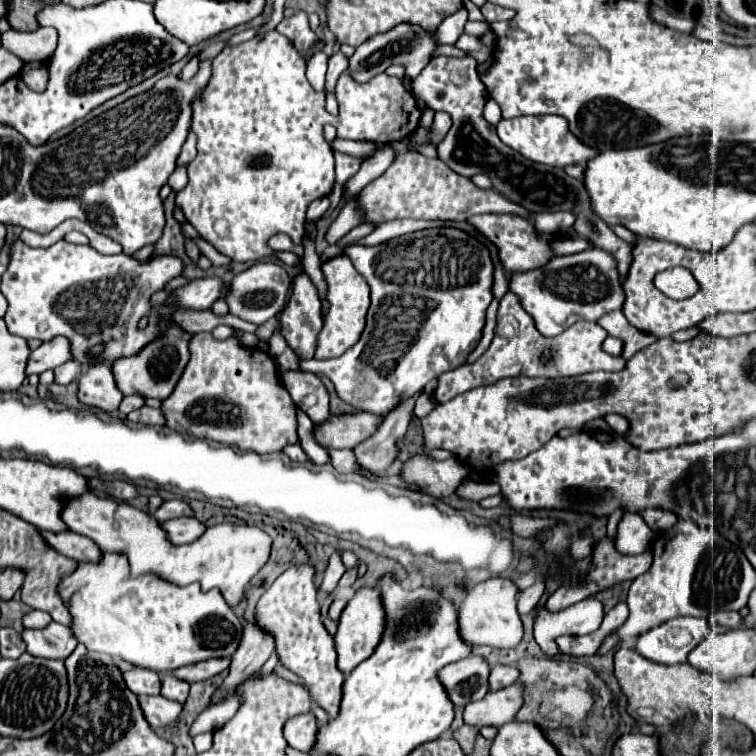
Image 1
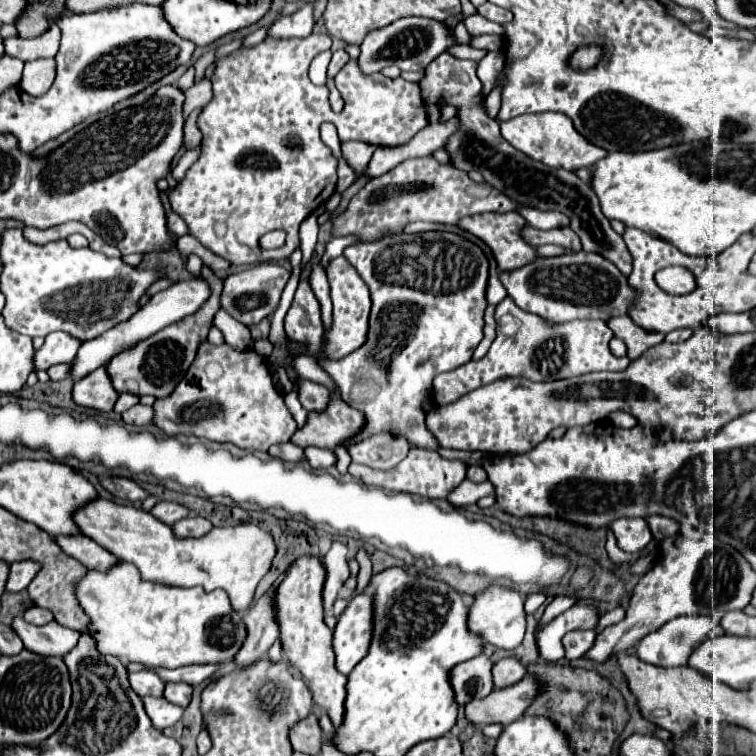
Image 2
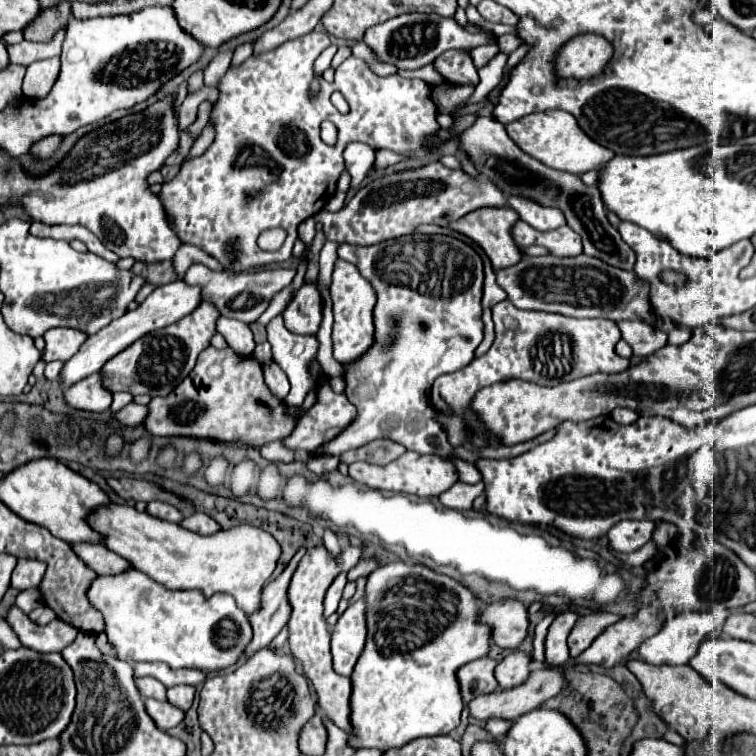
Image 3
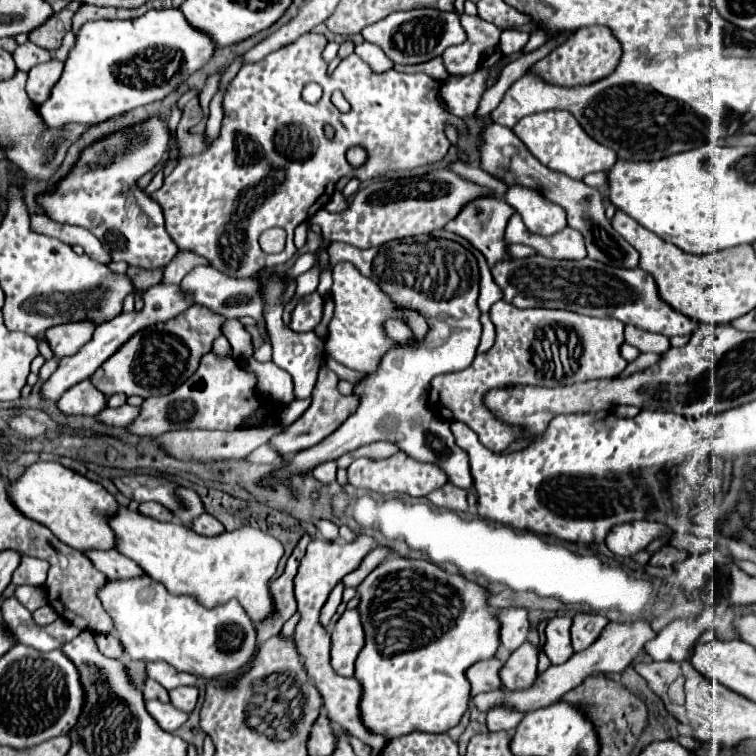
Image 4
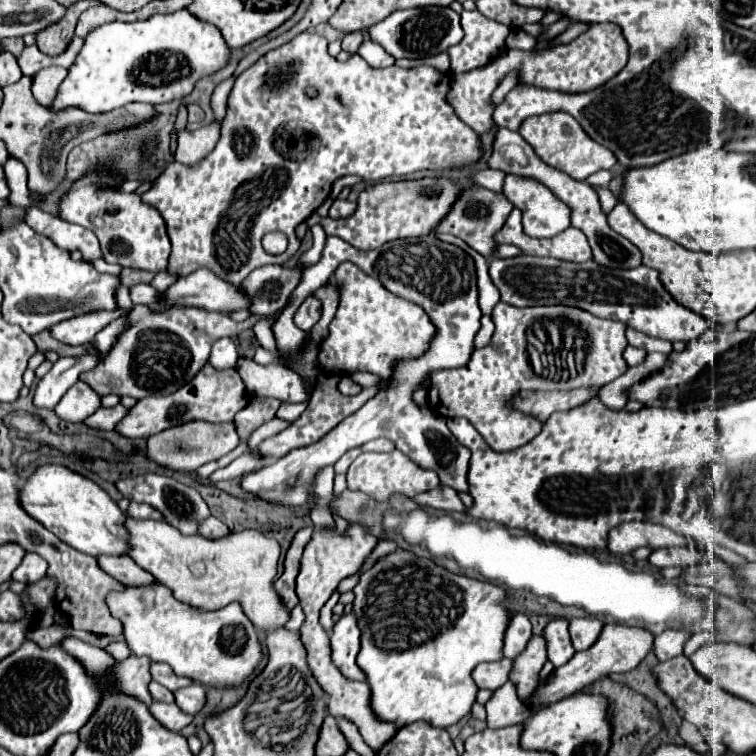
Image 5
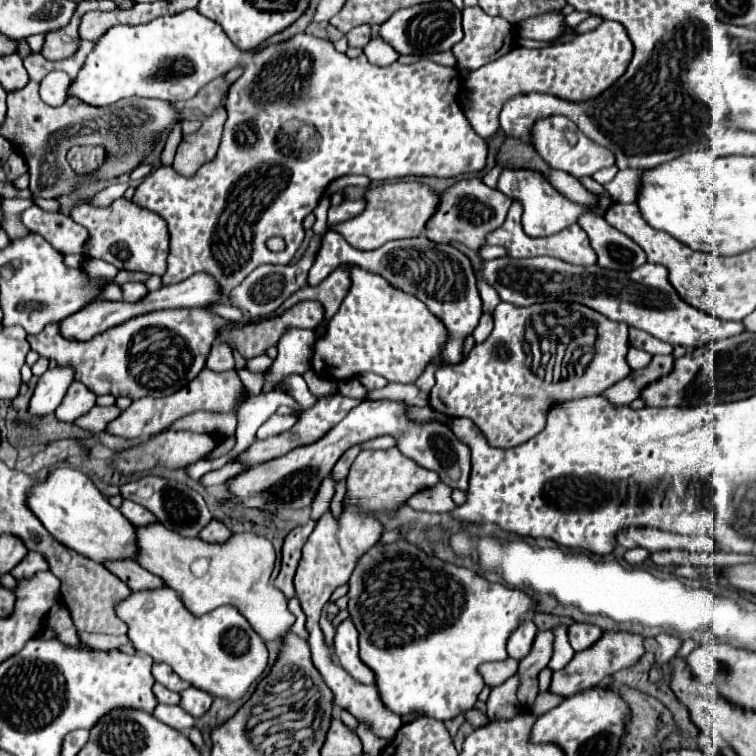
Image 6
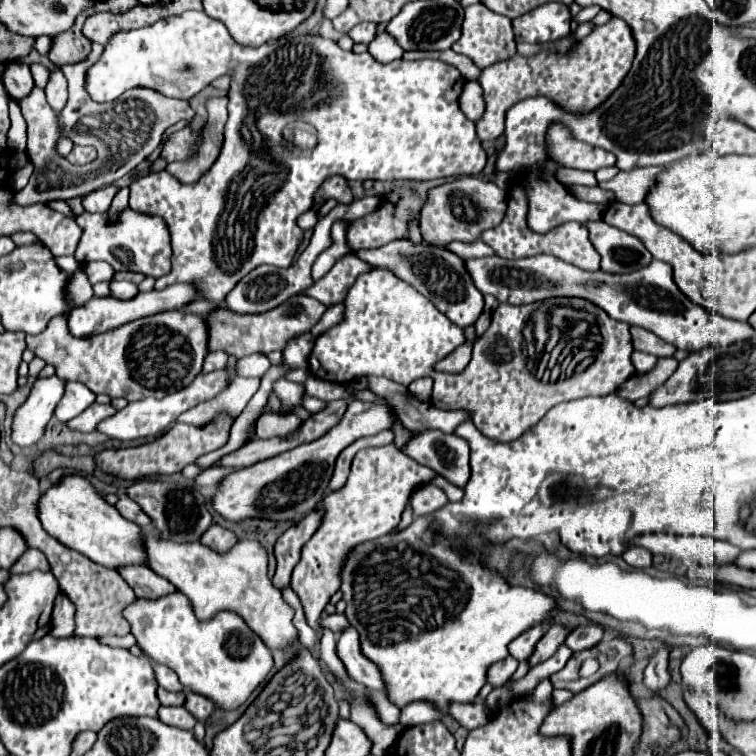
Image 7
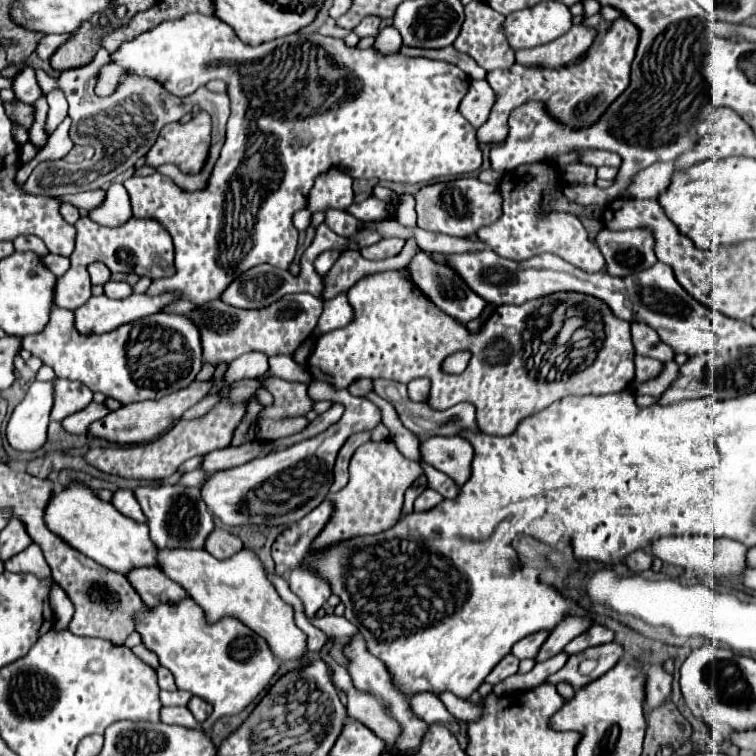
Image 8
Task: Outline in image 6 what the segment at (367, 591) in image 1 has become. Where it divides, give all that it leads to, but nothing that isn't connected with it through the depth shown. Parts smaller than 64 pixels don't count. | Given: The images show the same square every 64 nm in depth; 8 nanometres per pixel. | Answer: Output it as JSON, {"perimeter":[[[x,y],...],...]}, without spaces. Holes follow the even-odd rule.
{"perimeter":[[[350,618],[336,626],[336,636],[332,642],[338,664],[356,681],[363,684],[374,684],[372,672],[359,658],[359,633]]]}

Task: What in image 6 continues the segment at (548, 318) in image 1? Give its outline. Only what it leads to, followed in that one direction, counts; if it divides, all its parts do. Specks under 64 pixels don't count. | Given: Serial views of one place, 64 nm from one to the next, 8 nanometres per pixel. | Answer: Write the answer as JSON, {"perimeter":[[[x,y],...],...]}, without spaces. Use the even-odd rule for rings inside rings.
{"perimeter":[[[552,256],[538,258],[496,258],[486,260],[482,268],[482,276],[490,286],[496,288],[504,302],[516,306],[532,306],[540,302],[574,302],[588,306],[602,316],[624,322],[632,328],[644,330],[658,340],[670,342],[672,346],[680,344],[684,348],[702,346],[710,340],[730,338],[744,332],[742,322],[720,322],[690,304],[686,304],[676,290],[672,290],[666,268],[660,264],[642,264],[630,272],[622,270],[606,270],[598,264],[592,266],[576,266]]]}

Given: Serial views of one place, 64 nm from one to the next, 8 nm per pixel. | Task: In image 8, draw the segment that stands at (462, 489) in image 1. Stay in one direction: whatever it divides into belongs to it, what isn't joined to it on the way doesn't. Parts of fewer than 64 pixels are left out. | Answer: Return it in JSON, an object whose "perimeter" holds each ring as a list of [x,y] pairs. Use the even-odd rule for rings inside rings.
{"perimeter":[[[424,488],[422,494],[420,494],[420,496],[416,498],[416,502],[414,502],[414,510],[416,510],[416,512],[432,510],[432,508],[438,506],[442,500],[444,500],[442,494],[438,494],[438,492],[432,490],[432,488]]]}

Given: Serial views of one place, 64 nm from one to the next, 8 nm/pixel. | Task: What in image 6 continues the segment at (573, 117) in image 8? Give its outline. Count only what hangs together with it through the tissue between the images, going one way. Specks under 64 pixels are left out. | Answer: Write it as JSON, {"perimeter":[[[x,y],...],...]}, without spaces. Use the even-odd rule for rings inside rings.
{"perimeter":[[[602,22],[596,30],[576,36],[566,44],[550,44],[540,50],[512,48],[504,58],[490,62],[470,74],[462,76],[460,84],[460,106],[462,98],[468,98],[468,104],[462,108],[466,120],[474,128],[474,132],[482,138],[490,138],[498,128],[498,114],[502,104],[516,96],[528,92],[544,92],[556,94],[558,98],[568,100],[588,100],[596,94],[604,92],[632,60],[632,42],[620,22]]]}

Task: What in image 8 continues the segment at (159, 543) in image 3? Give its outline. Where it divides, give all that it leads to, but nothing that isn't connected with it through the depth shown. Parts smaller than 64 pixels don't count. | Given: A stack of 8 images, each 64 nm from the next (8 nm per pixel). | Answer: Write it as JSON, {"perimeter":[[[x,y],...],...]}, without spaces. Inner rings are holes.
{"perimeter":[[[244,546],[226,560],[214,558],[204,548],[156,548],[156,558],[158,568],[170,580],[180,584],[194,602],[198,602],[210,624],[224,616],[234,616],[262,636],[280,660],[296,660],[302,656],[306,636],[294,624],[294,608],[278,596],[274,584],[266,578],[264,564],[252,548]]]}

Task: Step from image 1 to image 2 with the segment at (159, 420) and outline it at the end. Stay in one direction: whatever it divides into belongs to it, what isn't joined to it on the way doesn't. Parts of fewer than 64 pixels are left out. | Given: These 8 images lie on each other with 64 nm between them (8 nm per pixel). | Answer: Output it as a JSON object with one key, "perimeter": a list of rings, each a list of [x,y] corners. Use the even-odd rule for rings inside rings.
{"perimeter":[[[134,406],[122,414],[122,422],[128,426],[150,426],[154,420],[154,408],[150,406]]]}

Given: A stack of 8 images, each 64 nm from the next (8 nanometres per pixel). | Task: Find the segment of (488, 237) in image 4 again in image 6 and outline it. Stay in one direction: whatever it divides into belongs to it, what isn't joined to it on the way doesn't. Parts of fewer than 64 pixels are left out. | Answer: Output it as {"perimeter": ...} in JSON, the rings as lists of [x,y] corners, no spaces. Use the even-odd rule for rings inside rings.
{"perimeter":[[[480,178],[460,180],[456,186],[444,192],[444,202],[440,202],[440,210],[432,216],[432,222],[426,226],[426,238],[432,242],[452,242],[460,240],[472,250],[480,250],[486,244],[488,232],[500,228],[508,214],[512,200],[504,196],[500,190],[488,188]]]}

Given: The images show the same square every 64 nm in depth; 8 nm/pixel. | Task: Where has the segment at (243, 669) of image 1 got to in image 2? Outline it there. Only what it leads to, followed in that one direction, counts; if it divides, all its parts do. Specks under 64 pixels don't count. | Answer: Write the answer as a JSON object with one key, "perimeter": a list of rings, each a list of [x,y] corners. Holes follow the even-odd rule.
{"perimeter":[[[272,590],[266,596],[262,596],[244,614],[242,620],[246,624],[246,640],[238,650],[238,654],[234,656],[236,668],[252,666],[258,660],[262,660],[278,638],[278,626],[272,612]]]}

